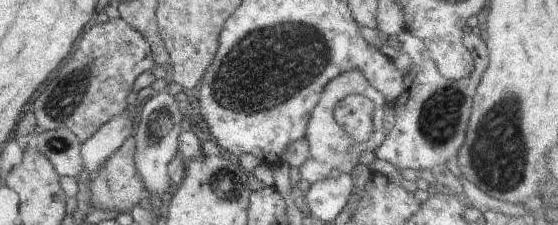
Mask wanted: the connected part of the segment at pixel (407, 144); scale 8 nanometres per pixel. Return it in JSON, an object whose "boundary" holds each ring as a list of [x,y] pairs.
{"boundary":[[[404,30],[396,37],[396,41],[400,44],[402,53],[412,58],[412,67],[403,76],[404,92],[392,104],[396,123],[391,131],[387,131],[387,137],[374,154],[376,159],[390,163],[398,171],[431,171],[436,165],[445,165],[451,157],[458,154],[464,144],[476,87],[488,66],[487,47],[480,36],[463,34],[462,43],[473,58],[474,72],[462,80],[448,80],[438,72],[434,61],[429,57],[430,51],[418,37]]]}

